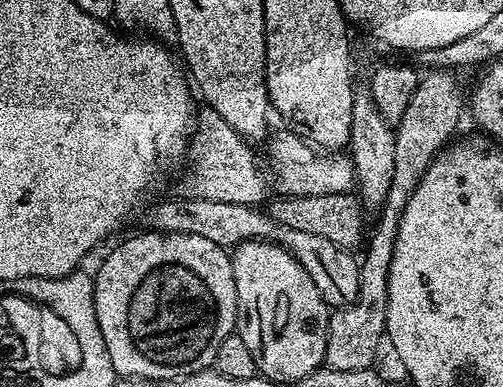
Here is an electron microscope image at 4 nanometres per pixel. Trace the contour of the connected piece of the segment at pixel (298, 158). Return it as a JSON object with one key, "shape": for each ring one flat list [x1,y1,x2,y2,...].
{"shape":[[282,127,279,133,271,132,270,165,283,185,285,196,303,197,304,195,336,195,349,193,355,188,354,160,346,151,319,151,305,137,298,136,293,129]]}

